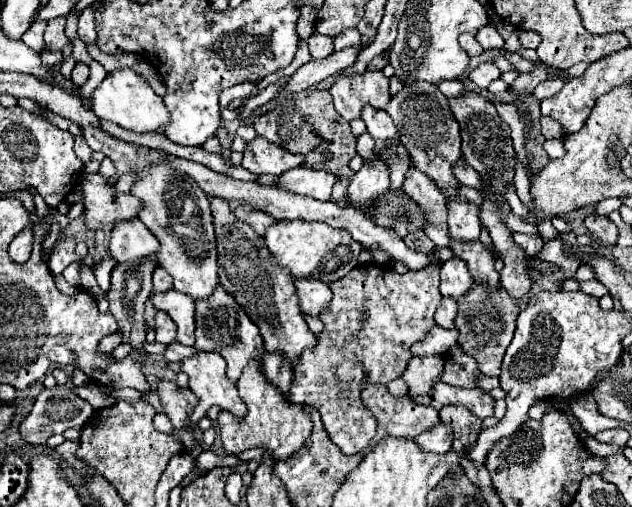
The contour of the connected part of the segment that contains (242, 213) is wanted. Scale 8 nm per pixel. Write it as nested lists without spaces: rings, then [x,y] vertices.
[[[238,207],[238,209],[234,209],[234,215],[236,215],[236,219],[240,219],[240,221],[244,221],[244,223],[250,223],[250,227],[252,227],[254,231],[258,231],[260,237],[264,235],[266,227],[270,227],[270,223],[276,221],[276,219],[270,217],[268,213],[256,211],[256,209],[250,209],[250,207]]]

